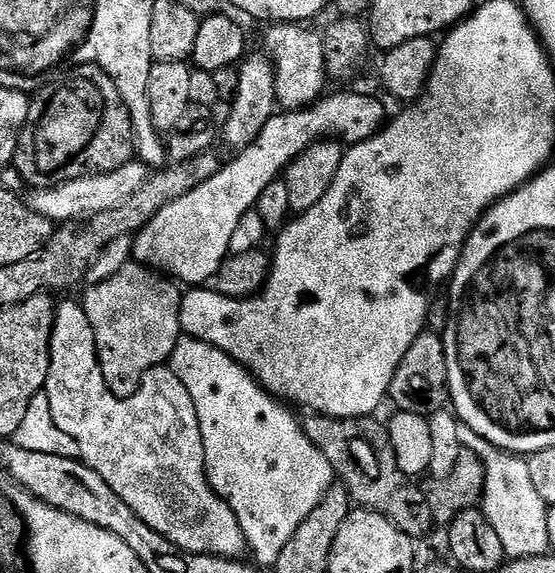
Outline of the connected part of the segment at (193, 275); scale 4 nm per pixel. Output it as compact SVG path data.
M341 91L338 95L326 94L311 106L303 108L302 111L274 113L271 121L263 125L263 133L259 133L259 137L255 137L255 141L247 145L247 149L236 152L232 156L233 160L226 167L219 168L210 179L209 176L202 178L201 184L191 189L187 197L179 197L179 201L171 201L167 209L159 209L159 213L151 217L149 224L138 231L133 240L133 259L142 265L152 265L158 272L182 284L189 283L185 285L208 284L205 282L208 279L210 282L216 276L219 265L223 265L223 261L231 253L229 250L231 237L235 234L239 221L243 221L248 211L256 208L263 189L278 182L285 168L292 163L295 157L302 155L312 143L318 142L322 137L332 137L345 145L362 143L377 134L386 122L385 107L375 96L352 95L349 91Z

